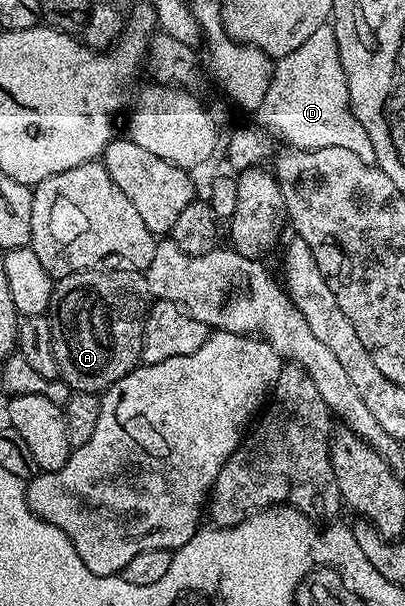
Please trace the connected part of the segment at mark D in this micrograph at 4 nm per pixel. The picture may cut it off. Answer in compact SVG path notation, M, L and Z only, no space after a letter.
M332 25L315 28L314 34L308 40L303 40L303 44L295 48L295 52L287 52L287 56L276 59L267 96L263 96L263 104L260 110L256 111L255 118L258 118L275 137L282 138L286 147L294 150L347 148L355 152L359 160L371 163L377 161L375 148L371 148L371 136L367 136L367 128L359 124L359 120L353 114L353 107L349 105L349 85L343 72Z

